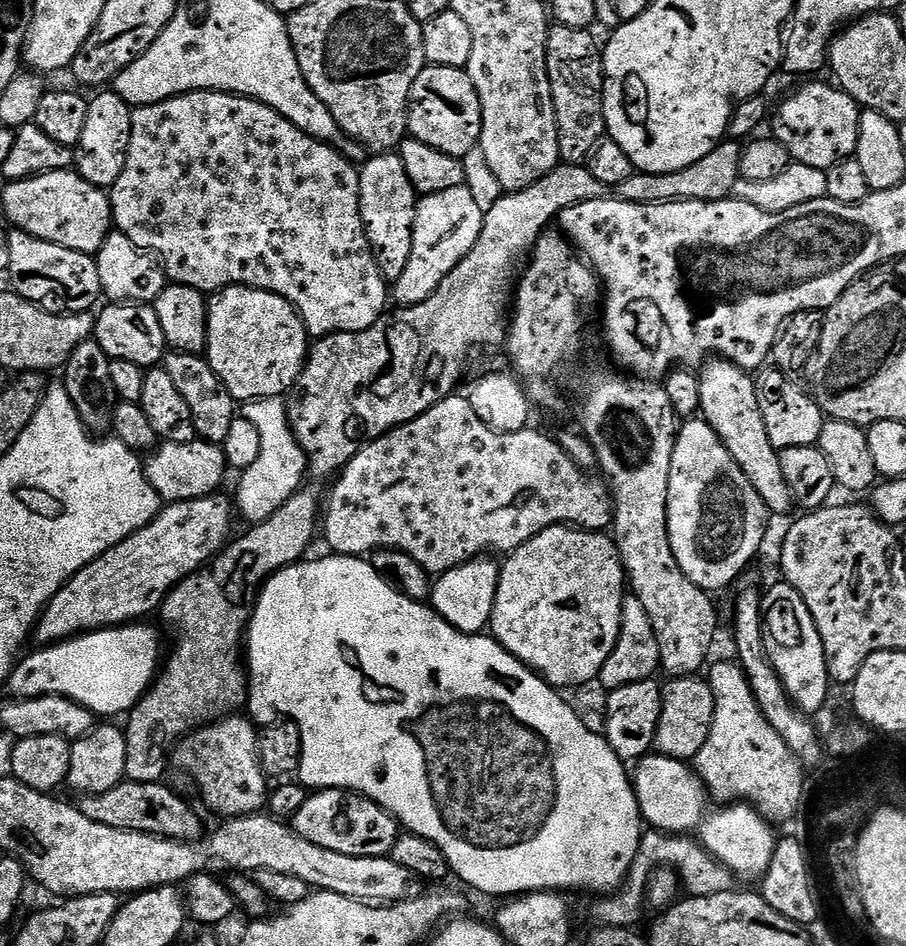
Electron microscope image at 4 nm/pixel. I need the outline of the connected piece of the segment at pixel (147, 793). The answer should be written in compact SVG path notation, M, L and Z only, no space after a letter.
M125 779L114 786L114 790L106 790L106 794L80 796L78 807L82 814L86 814L86 818L90 818L90 822L102 822L102 826L110 826L114 830L145 832L150 836L164 836L167 840L199 841L206 832L199 814L166 785L164 782L139 784Z

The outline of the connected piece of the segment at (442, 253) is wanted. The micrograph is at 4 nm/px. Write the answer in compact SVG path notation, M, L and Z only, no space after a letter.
M465 186L430 194L417 203L410 262L406 262L402 278L394 281L394 300L399 307L412 308L426 302L426 298L442 286L442 278L446 278L446 274L450 274L450 270L470 254L474 242L478 242L484 214Z

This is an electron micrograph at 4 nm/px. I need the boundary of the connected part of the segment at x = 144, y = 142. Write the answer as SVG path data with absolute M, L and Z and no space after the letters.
M188 92L185 96L175 96L145 108L136 108L132 114L132 137L126 154L126 166L122 170L122 174L118 174L118 178L112 184L110 199L112 201L112 223L115 231L126 234L126 238L130 238L130 242L134 242L134 246L138 246L144 249L145 252L155 256L164 269L165 277L171 283L190 286L194 290L205 294L215 294L221 292L224 288L232 288L236 284L243 284L245 288L257 288L258 290L273 292L282 298L286 298L286 302L290 302L296 307L296 313L302 318L309 337L333 336L339 332L361 332L370 326L374 326L374 322L378 322L389 307L389 305L387 306L388 300L390 304L389 281L385 280L384 275L378 270L378 262L374 262L374 254L370 250L370 242L366 238L364 224L360 221L360 173L357 165L353 161L347 160L340 153L339 148L334 148L332 145L324 143L323 140L316 140L310 134L298 130L298 126L294 126L289 120L282 118L282 114L278 114L273 108L267 108L266 105L260 104L257 100L252 100L248 96L234 96L231 92Z

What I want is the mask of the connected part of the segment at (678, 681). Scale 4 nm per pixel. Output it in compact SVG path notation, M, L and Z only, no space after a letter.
M678 676L667 681L662 691L662 718L658 718L658 734L655 751L662 756L669 756L685 762L695 761L698 750L706 746L706 738L710 738L710 726L714 722L714 694L710 690L707 679L695 676Z

